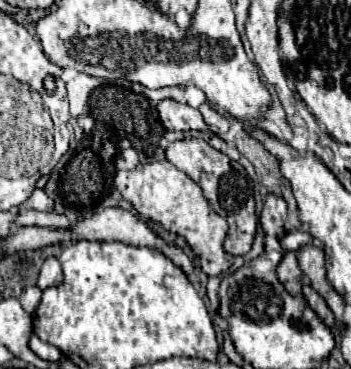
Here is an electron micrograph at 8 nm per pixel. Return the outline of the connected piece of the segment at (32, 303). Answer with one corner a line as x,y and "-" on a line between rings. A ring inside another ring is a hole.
28,287
28,289
24,289
22,295
20,295
20,303
22,303
24,311
30,313
30,315
34,315
34,307
38,307
40,297
42,297
42,291
40,291
38,287

